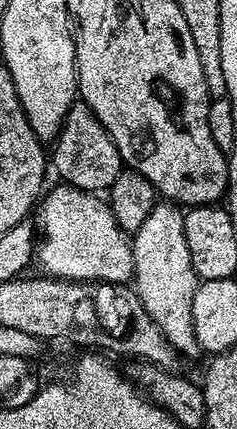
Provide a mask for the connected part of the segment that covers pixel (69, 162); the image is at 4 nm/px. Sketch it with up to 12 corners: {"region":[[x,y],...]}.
{"region":[[74,101],[51,145],[52,172],[86,193],[122,168],[95,111]]}

